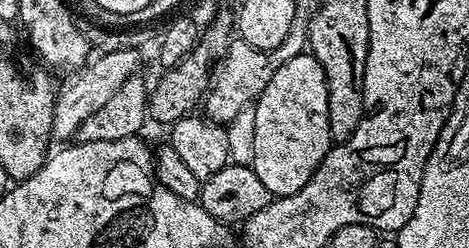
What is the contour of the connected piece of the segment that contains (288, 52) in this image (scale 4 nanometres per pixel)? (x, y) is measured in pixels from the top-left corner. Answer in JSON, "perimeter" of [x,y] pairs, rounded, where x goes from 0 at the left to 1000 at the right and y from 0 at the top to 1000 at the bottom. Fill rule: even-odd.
{"perimeter":[[[635,81],[618,113],[618,145],[593,177],[582,202],[539,202],[533,177],[510,161],[484,173],[482,198],[467,222],[465,246],[452,270],[446,306],[443,359],[431,407],[431,444],[450,488],[484,500],[516,452],[516,435],[544,415],[554,375],[576,339],[576,306],[610,258],[610,242],[627,242],[627,226],[650,214],[657,181],[657,113],[646,85]]]}

